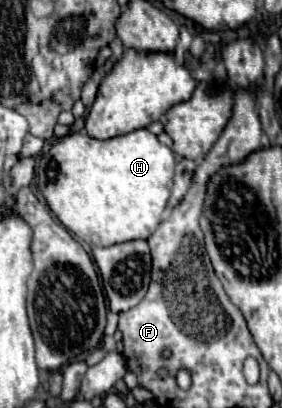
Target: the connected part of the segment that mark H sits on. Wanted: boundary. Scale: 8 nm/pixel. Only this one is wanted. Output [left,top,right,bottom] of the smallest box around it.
[38,129,176,247]

